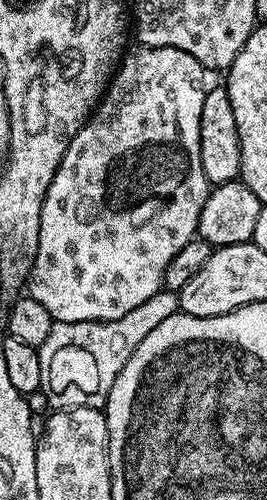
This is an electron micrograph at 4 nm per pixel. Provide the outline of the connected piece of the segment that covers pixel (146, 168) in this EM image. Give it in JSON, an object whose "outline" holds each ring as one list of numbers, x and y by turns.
{"outline":[[136,47,136,50,125,52,114,76,104,90,103,98,96,106,91,117,74,135,70,147,66,147,66,155,61,159,58,171,50,183,42,203,42,219,38,231,38,251,32,261,32,273,26,282,27,292,46,311,52,313,53,322,82,323,83,321,117,321,122,319,134,307,146,303,156,293,161,292,164,274,172,265,172,260,197,236,200,227,202,207,206,203,210,186,206,179,206,171,202,171,202,151,200,150,200,120,202,119,202,103,206,92,204,85,206,70,203,65,186,51,178,51,174,47]]}

